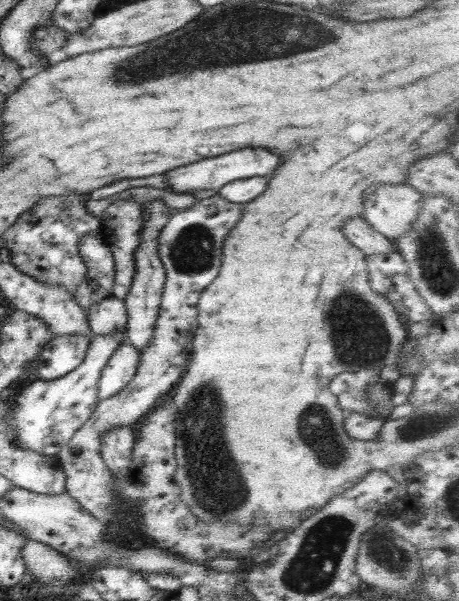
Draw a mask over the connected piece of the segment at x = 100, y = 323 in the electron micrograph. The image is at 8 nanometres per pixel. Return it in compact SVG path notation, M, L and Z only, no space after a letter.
M105 297L87 312L89 329L94 335L126 333L128 314L124 300Z

